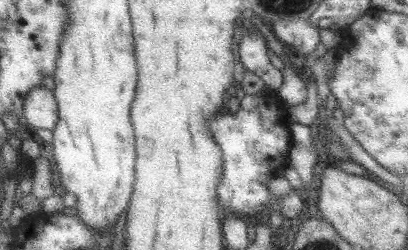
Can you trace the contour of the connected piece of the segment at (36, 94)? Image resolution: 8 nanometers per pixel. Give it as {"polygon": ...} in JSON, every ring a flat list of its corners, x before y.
{"polygon":[[44,86,36,87,25,97,24,116,31,130,49,129,52,133,60,124,60,110,56,93]]}

